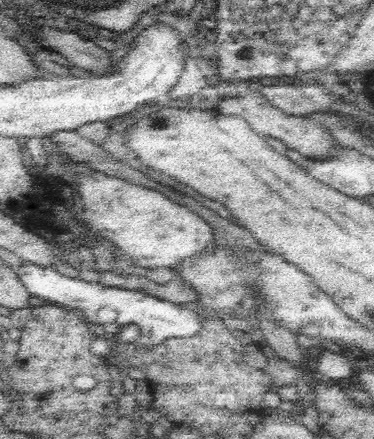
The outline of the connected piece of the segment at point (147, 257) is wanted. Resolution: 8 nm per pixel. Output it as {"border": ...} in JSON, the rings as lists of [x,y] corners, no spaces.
{"border":[[[71,158],[67,161],[73,165],[75,172],[79,174],[77,192],[73,191],[72,188],[69,192],[73,195],[79,193],[79,197],[81,197],[81,203],[84,207],[83,221],[87,222],[93,231],[116,243],[122,252],[135,260],[138,267],[149,269],[175,268],[185,259],[197,256],[201,251],[204,251],[208,247],[207,243],[213,243],[213,228],[209,227],[201,217],[197,217],[189,209],[173,203],[171,199],[167,199],[159,191],[137,187],[134,184],[127,183],[126,180],[113,178],[101,172],[90,171],[85,164],[73,163]]]}

